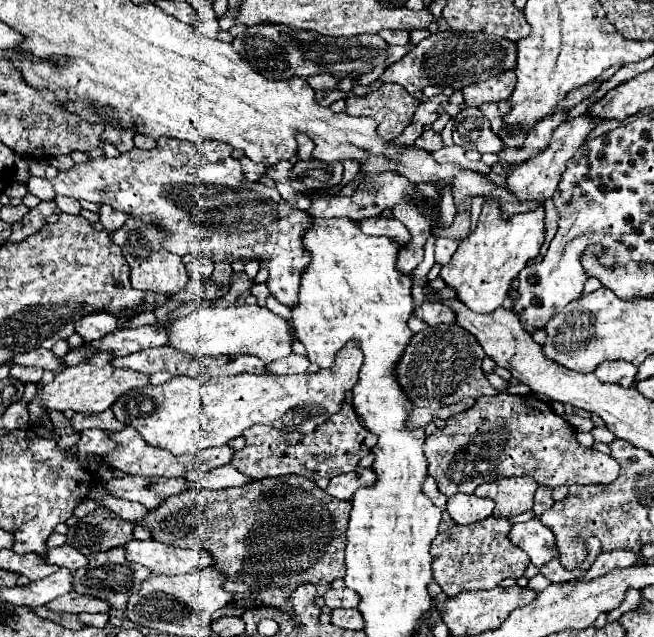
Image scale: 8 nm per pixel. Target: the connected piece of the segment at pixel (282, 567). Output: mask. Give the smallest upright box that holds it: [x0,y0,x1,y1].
[136,475,350,611]

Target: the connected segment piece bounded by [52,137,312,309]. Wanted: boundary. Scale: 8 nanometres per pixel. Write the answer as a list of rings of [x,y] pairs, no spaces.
[[[160,137],[158,139],[158,147],[150,149],[150,151],[142,151],[142,149],[132,149],[128,153],[122,153],[118,155],[116,159],[108,159],[108,157],[102,157],[102,159],[90,159],[88,163],[82,163],[82,165],[74,165],[70,171],[60,171],[54,179],[52,179],[52,185],[54,185],[54,191],[56,195],[66,195],[66,197],[74,197],[74,199],[86,199],[86,201],[94,201],[94,203],[106,203],[118,211],[124,211],[126,215],[130,217],[136,217],[136,219],[142,219],[142,221],[150,221],[152,225],[156,225],[158,229],[162,229],[166,233],[166,239],[162,241],[162,247],[168,249],[170,253],[174,255],[194,255],[194,257],[210,257],[214,261],[228,261],[228,263],[234,263],[234,261],[254,261],[258,259],[260,265],[266,265],[270,277],[266,281],[268,285],[268,291],[270,295],[274,295],[282,305],[286,307],[294,307],[298,305],[298,289],[300,289],[300,275],[302,275],[302,269],[306,269],[306,261],[310,261],[310,257],[306,257],[306,249],[302,249],[302,233],[306,233],[306,229],[310,229],[310,215],[306,211],[300,211],[296,207],[290,207],[276,189],[272,187],[266,187],[262,183],[250,183],[246,181],[244,177],[244,171],[240,167],[240,161],[232,157],[232,147],[222,143],[222,141],[202,141],[202,143],[192,143],[192,141],[178,141],[178,139],[170,139],[170,137]]]

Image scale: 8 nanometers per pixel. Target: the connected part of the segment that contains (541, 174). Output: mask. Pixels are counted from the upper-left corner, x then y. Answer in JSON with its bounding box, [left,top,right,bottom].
[506,115,602,203]

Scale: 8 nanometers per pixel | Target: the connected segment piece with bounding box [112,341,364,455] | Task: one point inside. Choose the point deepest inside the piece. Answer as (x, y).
(184, 415)

